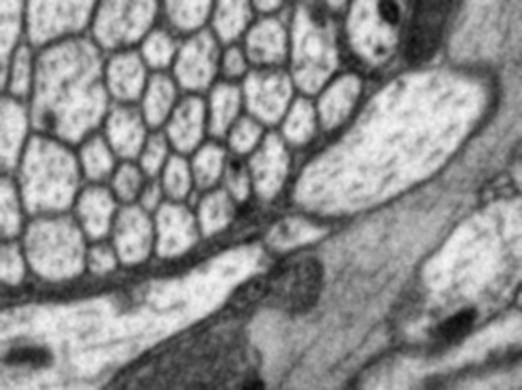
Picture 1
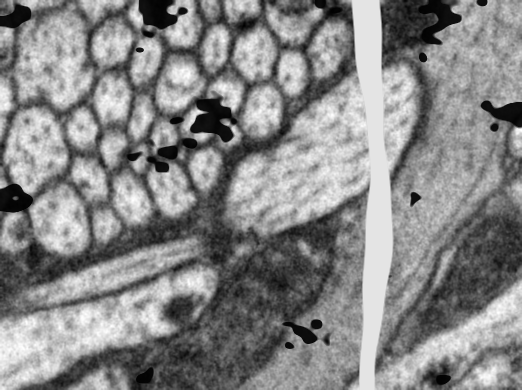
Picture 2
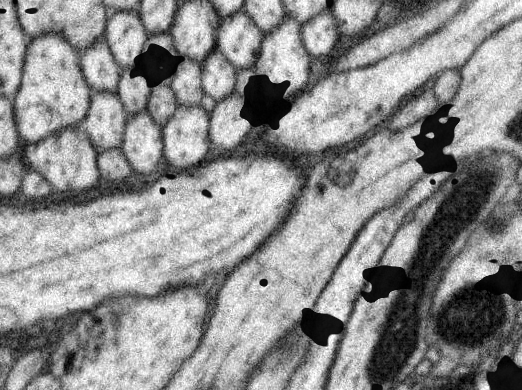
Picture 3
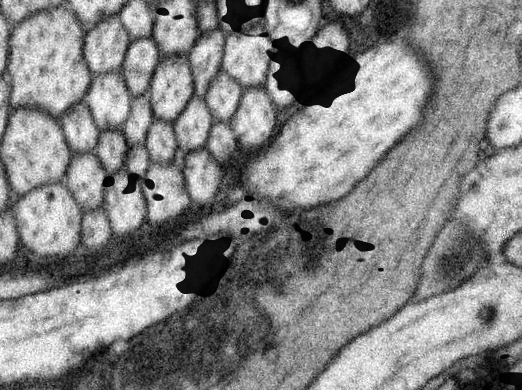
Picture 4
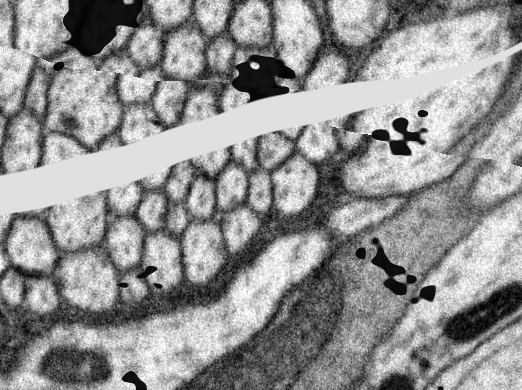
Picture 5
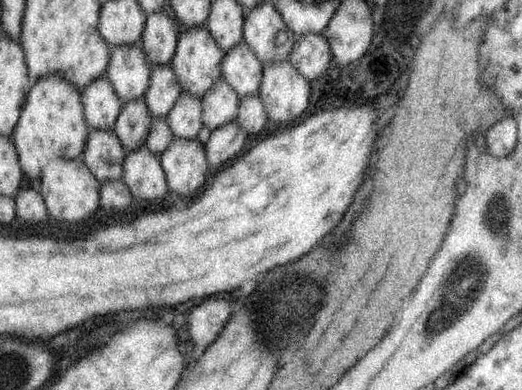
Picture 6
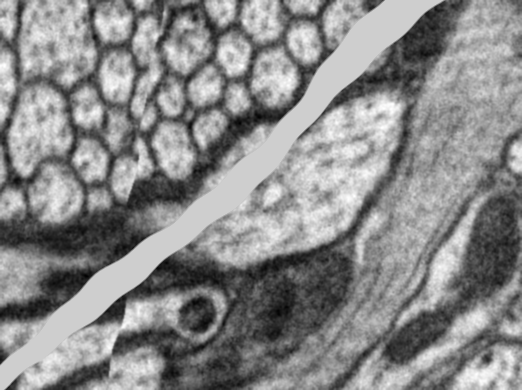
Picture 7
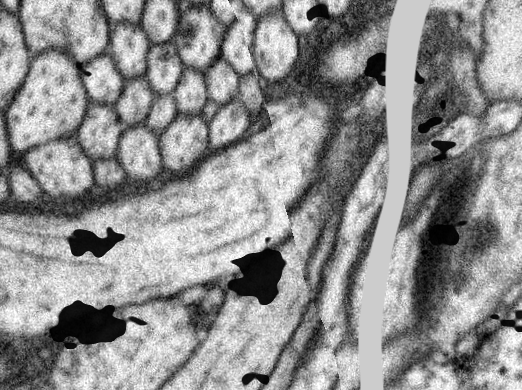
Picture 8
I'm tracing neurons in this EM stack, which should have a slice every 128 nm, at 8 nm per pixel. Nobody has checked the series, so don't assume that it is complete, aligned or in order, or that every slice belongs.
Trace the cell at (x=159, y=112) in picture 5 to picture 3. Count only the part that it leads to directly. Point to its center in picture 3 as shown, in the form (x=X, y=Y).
(x=157, y=9)

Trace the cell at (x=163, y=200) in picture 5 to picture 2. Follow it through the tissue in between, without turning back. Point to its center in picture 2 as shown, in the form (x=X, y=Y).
(x=113, y=148)

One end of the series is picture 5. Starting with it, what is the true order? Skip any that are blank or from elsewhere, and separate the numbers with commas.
5, 1, 4, 2, 7, 6, 8, 3

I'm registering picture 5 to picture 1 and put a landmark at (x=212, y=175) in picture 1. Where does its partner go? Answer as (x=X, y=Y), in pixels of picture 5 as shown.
(x=235, y=181)

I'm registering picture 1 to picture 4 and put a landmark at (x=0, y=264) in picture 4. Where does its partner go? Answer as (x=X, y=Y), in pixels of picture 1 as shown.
(x=6, y=275)

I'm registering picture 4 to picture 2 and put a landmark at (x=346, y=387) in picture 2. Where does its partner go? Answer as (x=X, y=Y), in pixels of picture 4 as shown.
(x=332, y=379)

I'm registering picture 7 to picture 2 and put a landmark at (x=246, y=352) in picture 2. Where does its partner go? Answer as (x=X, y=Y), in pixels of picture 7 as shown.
(x=261, y=359)

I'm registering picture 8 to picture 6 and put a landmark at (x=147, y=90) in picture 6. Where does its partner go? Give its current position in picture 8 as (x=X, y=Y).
(x=151, y=81)

